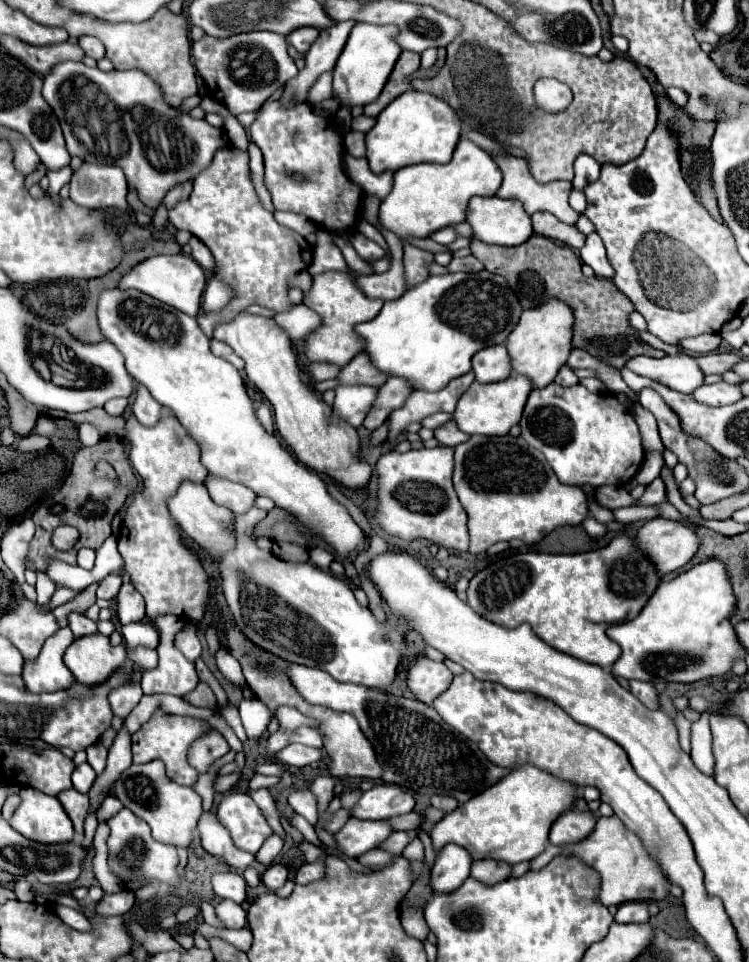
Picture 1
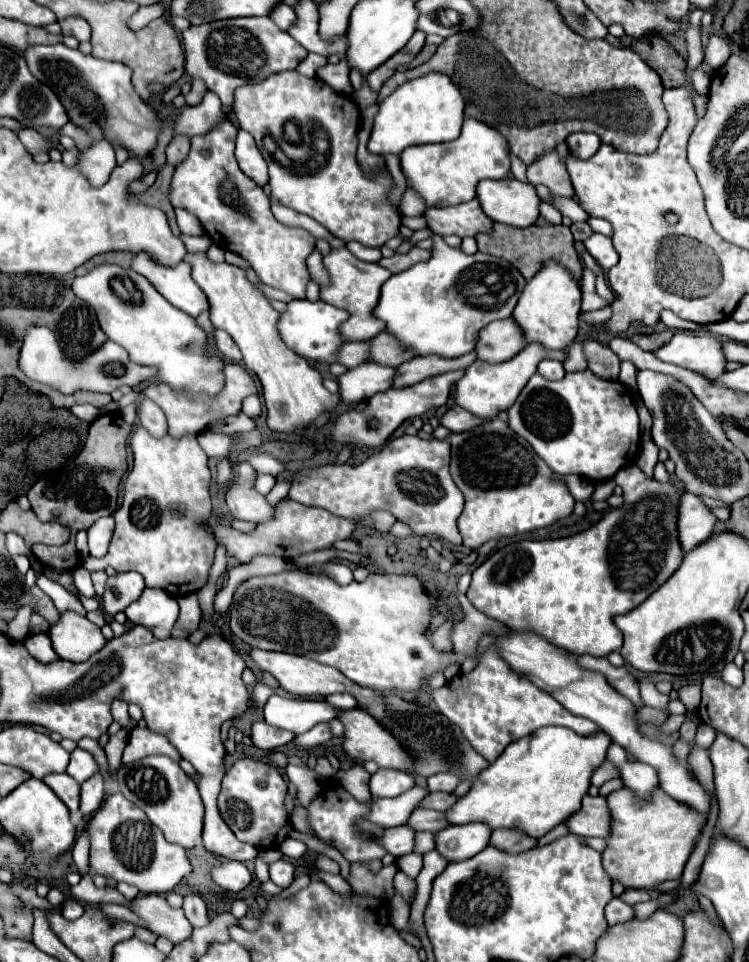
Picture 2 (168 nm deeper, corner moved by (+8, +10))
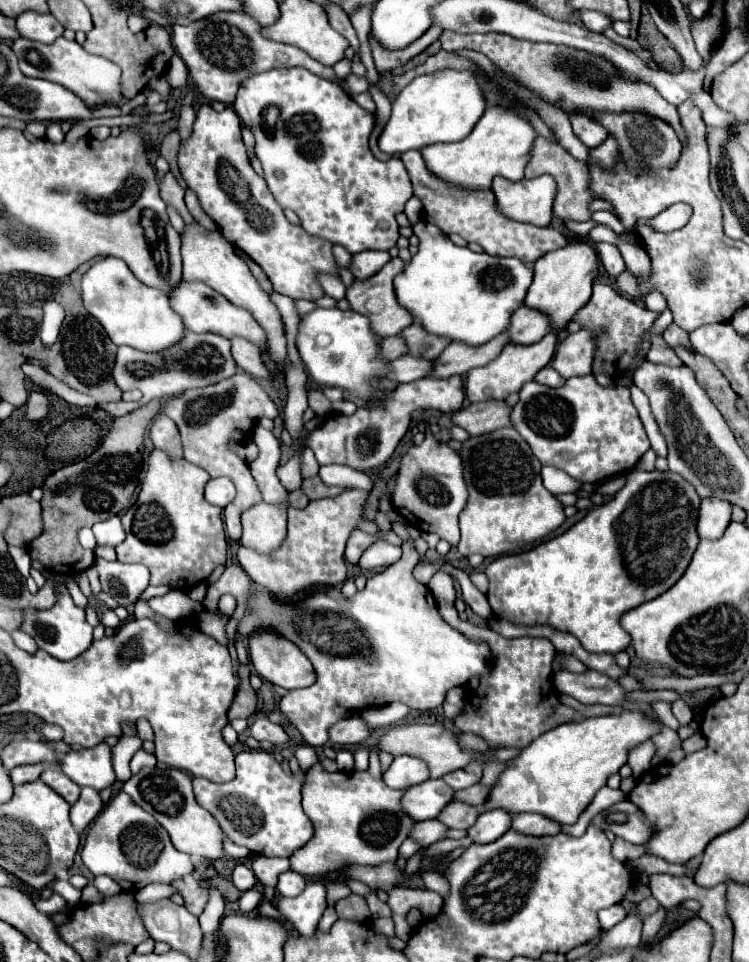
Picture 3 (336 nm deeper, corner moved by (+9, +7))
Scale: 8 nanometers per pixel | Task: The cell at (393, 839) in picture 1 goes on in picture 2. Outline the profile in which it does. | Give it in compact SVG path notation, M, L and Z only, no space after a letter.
M418 808L418 810L410 816L408 826L414 826L414 830L438 832L438 830L444 830L446 826L450 826L450 822L446 820L446 814L444 814L444 812L428 810L428 808Z

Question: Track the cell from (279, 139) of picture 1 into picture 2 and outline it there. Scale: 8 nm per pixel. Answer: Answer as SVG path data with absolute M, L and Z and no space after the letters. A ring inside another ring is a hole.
M286 70L286 72L276 72L270 74L266 80L240 86L234 92L234 116L238 120L238 126L246 132L250 132L268 162L268 174L270 174L270 198L296 210L306 216L312 216L316 222L326 226L334 236L342 238L344 242L356 240L364 246L376 246L380 248L386 244L390 238L398 236L400 228L400 214L396 206L388 200L388 192L394 188L392 174L388 170L380 170L372 176L366 176L356 160L356 146L358 146L358 118L360 110L354 104L350 96L338 94L330 84L326 84L320 78L308 78L296 70ZM292 122L298 126L298 142L290 142L284 138L284 126ZM264 136L272 136L280 150L288 158L288 166L282 166L276 162L270 152L264 148L262 140Z

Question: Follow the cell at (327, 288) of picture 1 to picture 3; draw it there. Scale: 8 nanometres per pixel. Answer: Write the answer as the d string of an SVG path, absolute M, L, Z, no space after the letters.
M395 257L391 259L387 265L381 267L381 271L377 271L373 277L369 279L355 279L351 283L351 287L347 287L347 301L349 301L349 307L361 315L367 315L369 321L371 321L371 329L375 335L379 337L393 337L393 335L399 335L405 327L409 327L413 323L411 315L399 307L397 299L395 299L395 293L393 293L393 277L397 273L401 273L401 269L405 267L405 263Z

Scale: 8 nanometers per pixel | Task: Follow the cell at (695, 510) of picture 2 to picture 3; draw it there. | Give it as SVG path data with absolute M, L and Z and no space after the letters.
M717 497L703 499L701 509L699 509L699 519L697 519L699 539L721 537L729 521L731 521L731 503L721 501Z

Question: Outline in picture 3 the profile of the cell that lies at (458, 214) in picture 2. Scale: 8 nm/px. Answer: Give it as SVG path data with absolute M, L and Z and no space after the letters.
M405 151L401 155L401 161L405 163L405 167L411 175L415 195L423 203L425 219L429 223L437 225L445 235L457 233L469 243L471 241L479 243L483 247L483 251L489 253L489 255L517 257L523 263L533 263L541 255L545 255L549 251L555 251L555 249L561 249L569 243L569 239L561 231L555 231L551 227L533 227L533 225L527 225L527 223L517 223L517 221L511 221L511 219L503 217L501 213L497 213L495 197L489 189L487 191L465 191L465 189L445 185L441 179L433 177L427 171L419 151Z

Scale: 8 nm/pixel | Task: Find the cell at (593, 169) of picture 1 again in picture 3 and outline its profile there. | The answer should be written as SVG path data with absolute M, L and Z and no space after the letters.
M575 115L575 117L571 117L571 125L573 125L573 133L577 133L577 137L589 149L595 149L597 145L601 145L607 139L607 131L599 123L589 119L589 117Z

